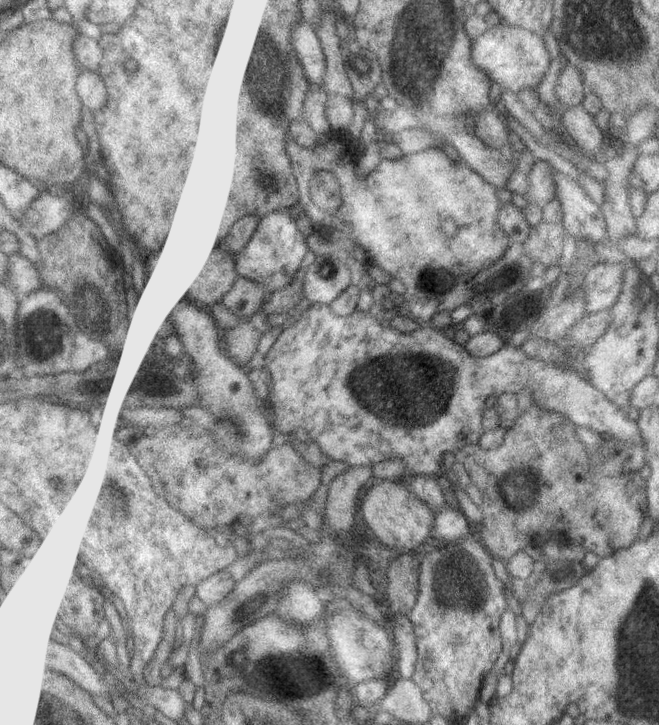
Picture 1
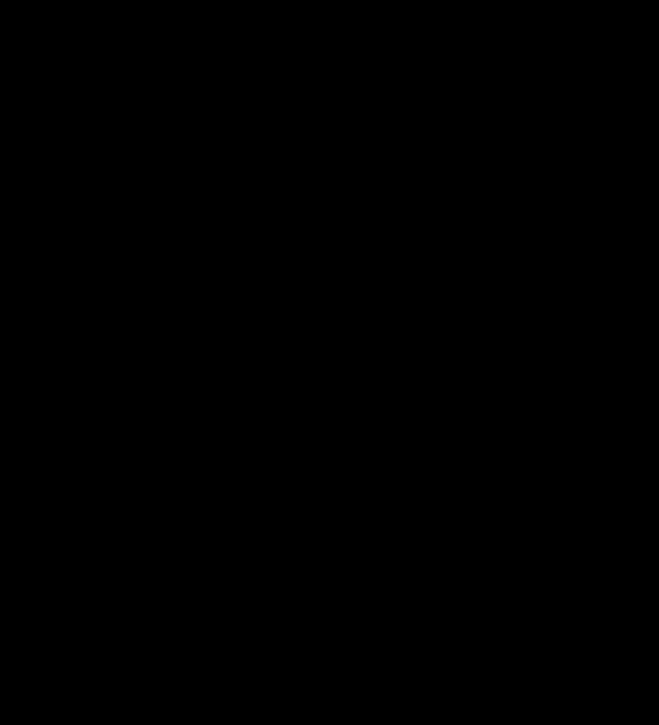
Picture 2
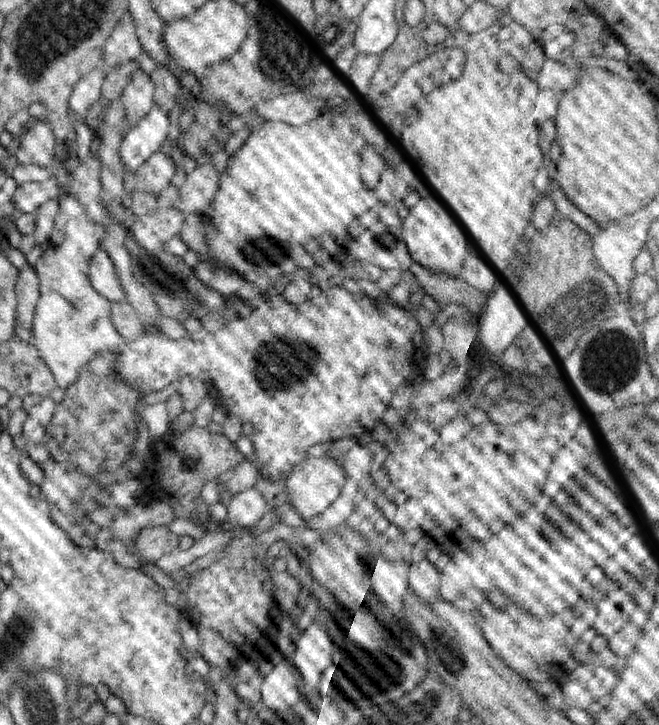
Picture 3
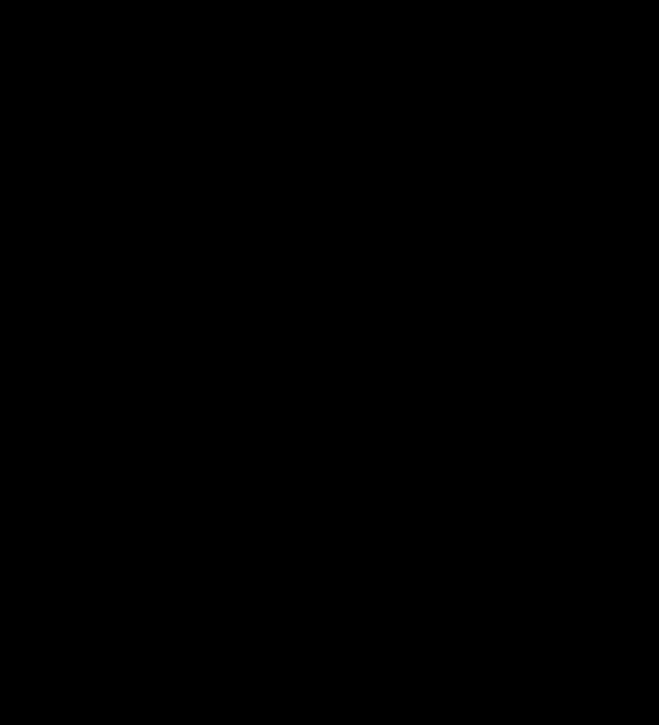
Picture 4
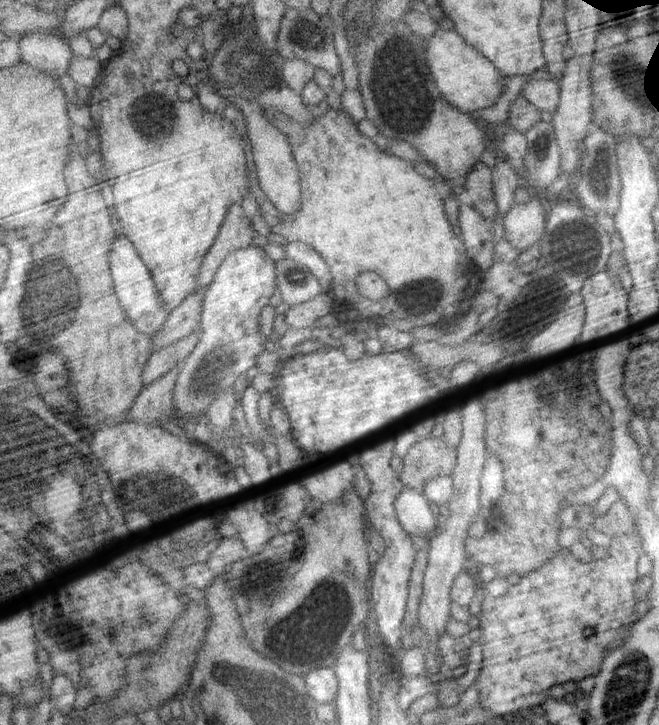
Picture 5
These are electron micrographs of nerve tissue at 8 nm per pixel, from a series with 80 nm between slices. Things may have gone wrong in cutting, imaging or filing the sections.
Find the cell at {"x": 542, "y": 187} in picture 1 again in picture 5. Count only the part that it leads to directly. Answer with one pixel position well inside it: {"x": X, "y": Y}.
{"x": 523, "y": 225}

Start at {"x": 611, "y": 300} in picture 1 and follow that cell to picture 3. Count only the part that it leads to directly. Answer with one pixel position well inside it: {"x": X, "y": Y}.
{"x": 104, "y": 278}

